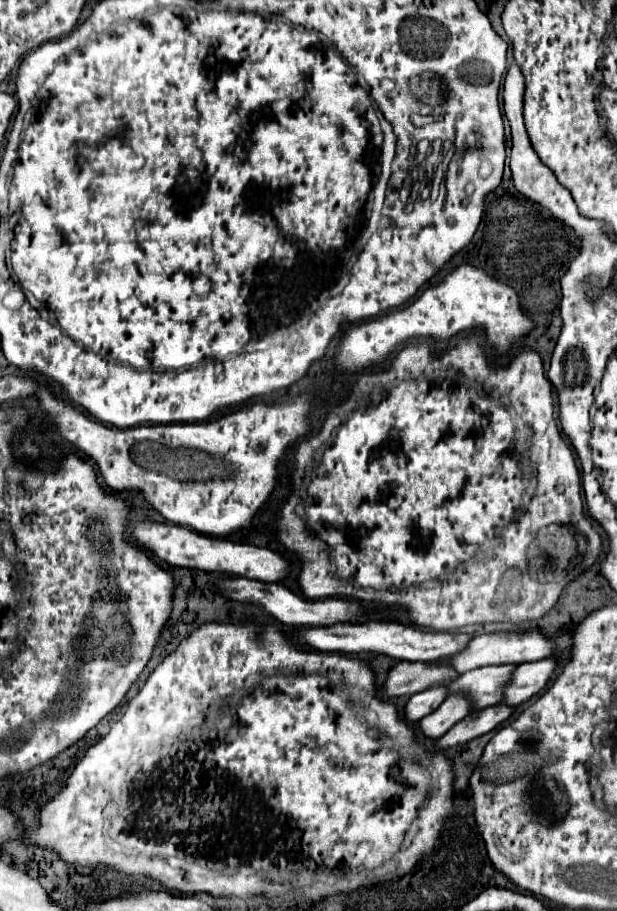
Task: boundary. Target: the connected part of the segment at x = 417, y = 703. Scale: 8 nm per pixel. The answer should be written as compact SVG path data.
M431 687L421 693L415 693L405 705L405 719L409 723L417 723L431 711L435 711L447 697L447 687Z

